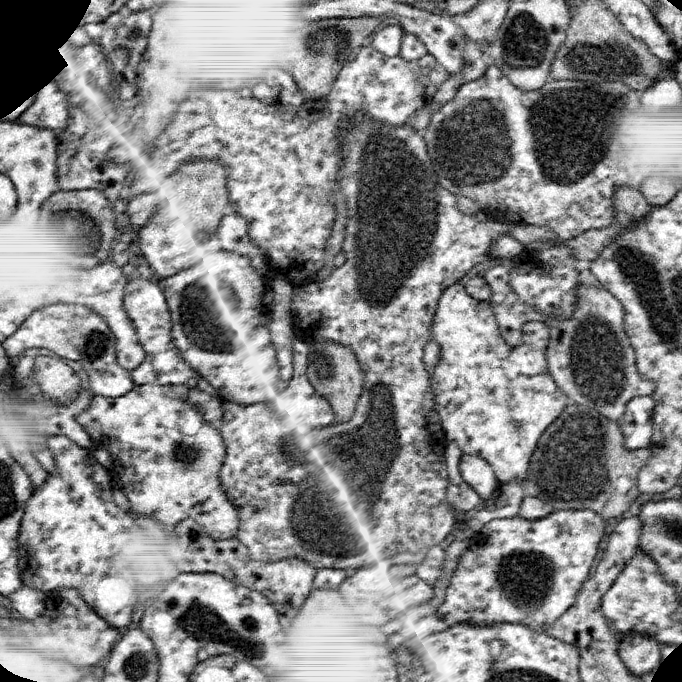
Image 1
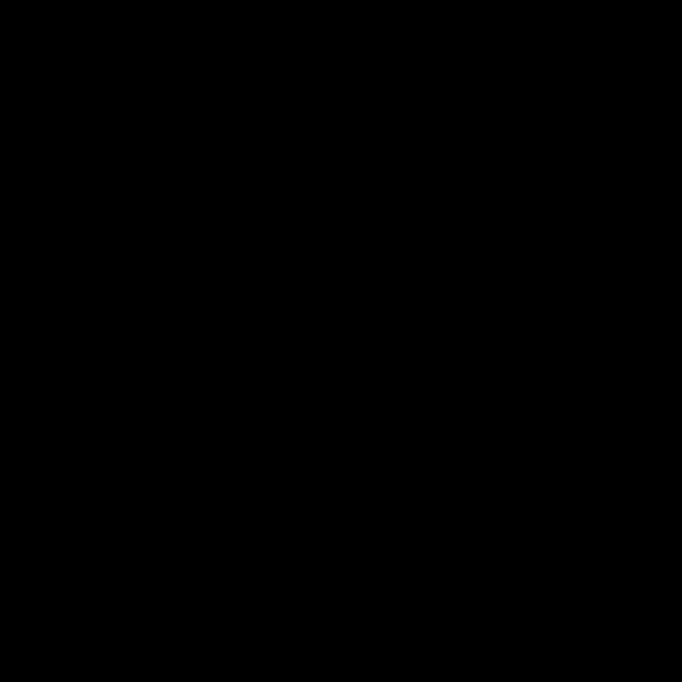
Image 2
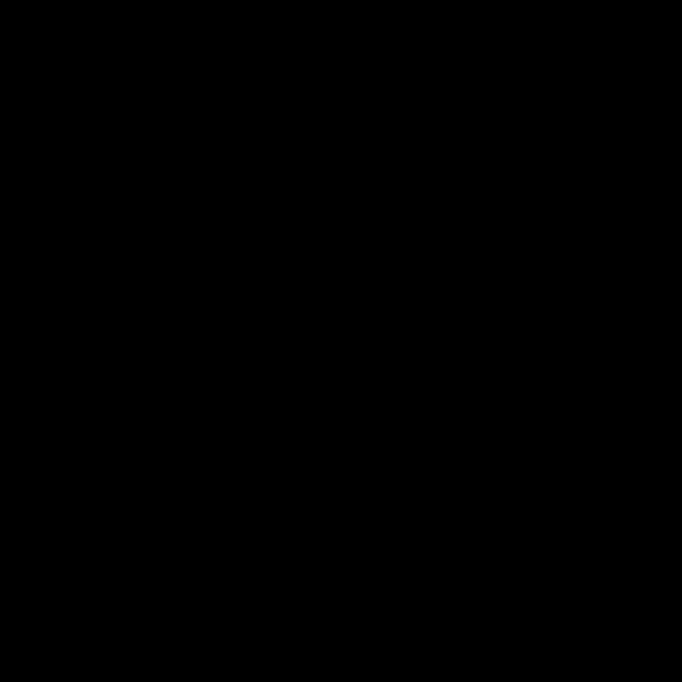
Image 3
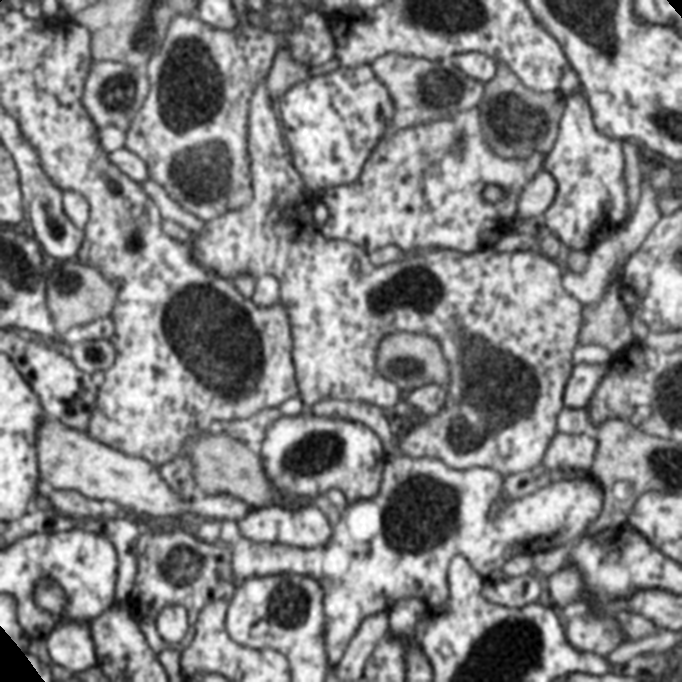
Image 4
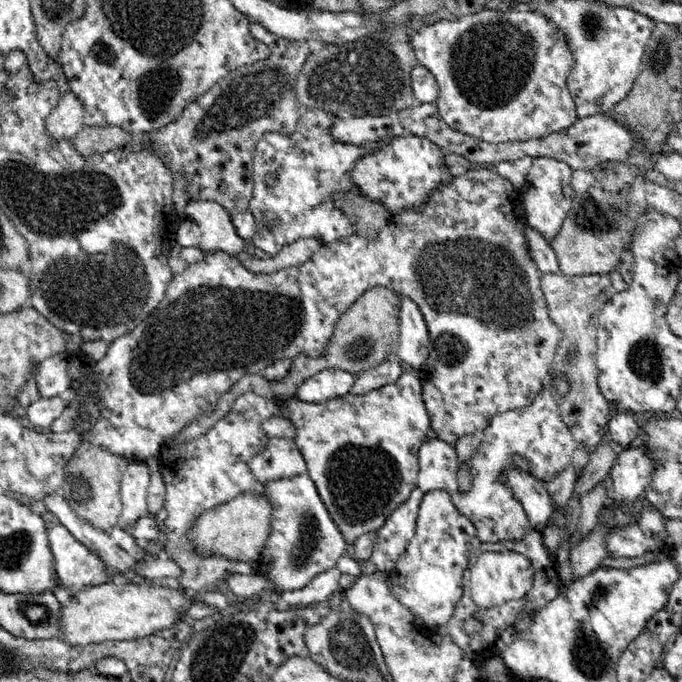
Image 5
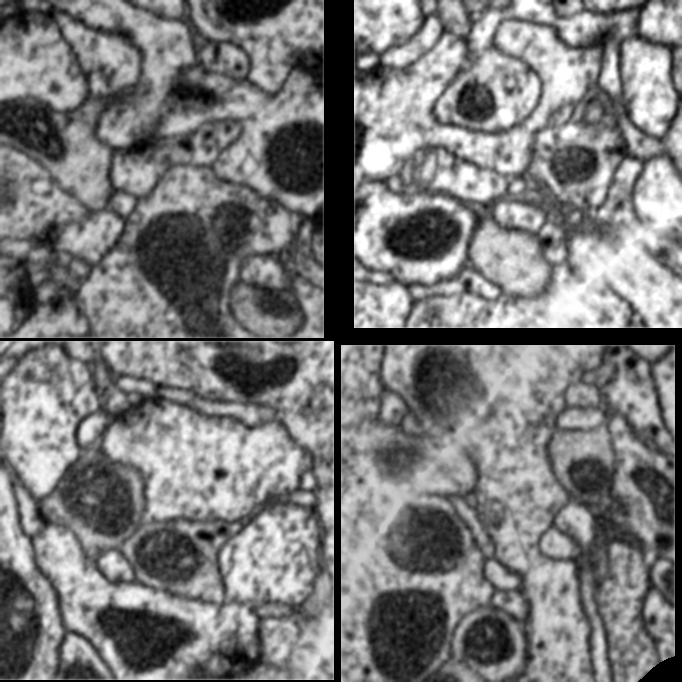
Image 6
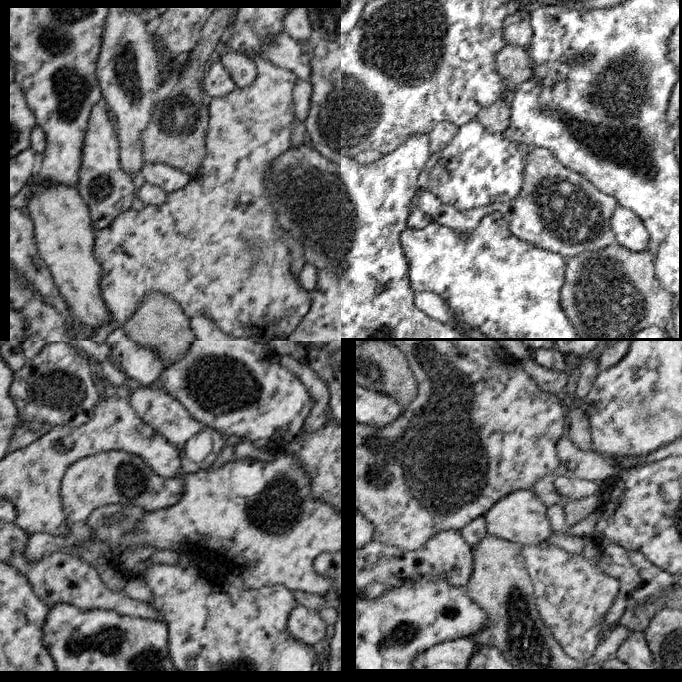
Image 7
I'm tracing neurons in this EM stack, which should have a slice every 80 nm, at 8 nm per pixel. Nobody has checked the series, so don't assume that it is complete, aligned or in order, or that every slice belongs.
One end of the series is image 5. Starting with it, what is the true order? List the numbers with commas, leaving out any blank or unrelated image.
5, 1, 7, 6, 4

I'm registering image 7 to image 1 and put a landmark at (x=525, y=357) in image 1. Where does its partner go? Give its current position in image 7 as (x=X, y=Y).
(x=504, y=246)

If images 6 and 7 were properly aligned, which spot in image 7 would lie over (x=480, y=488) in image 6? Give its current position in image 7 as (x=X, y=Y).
(x=286, y=152)

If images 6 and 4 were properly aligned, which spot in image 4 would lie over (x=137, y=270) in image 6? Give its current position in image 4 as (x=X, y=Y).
(x=536, y=358)

